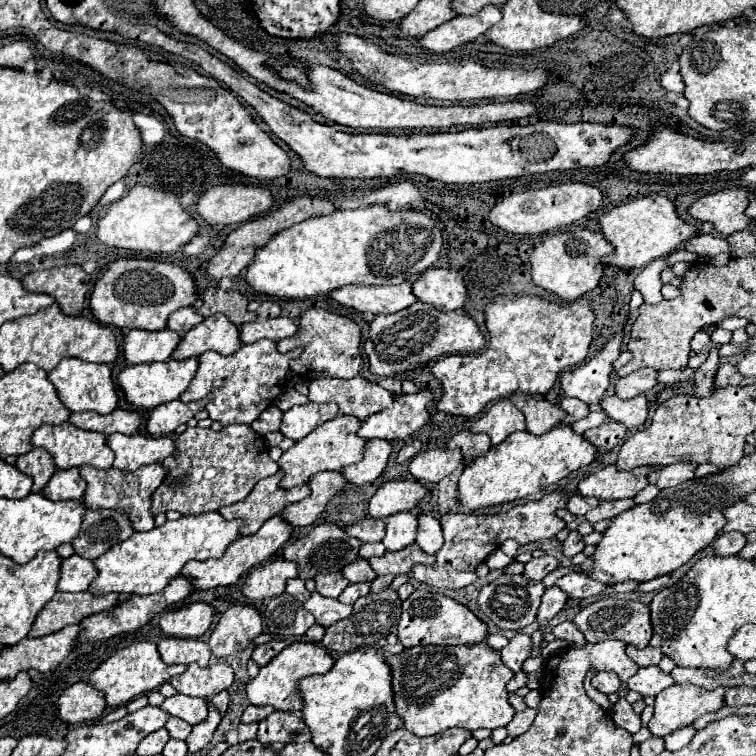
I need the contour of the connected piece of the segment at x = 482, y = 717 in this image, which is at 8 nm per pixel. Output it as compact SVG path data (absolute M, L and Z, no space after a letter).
M484 642L474 646L414 646L406 648L402 654L388 658L392 666L392 688L396 698L396 712L404 720L404 728L416 736L432 736L442 730L460 726L466 730L476 728L500 728L506 726L516 710L508 702L506 684L512 680L514 672L506 668L500 660L500 652L492 650Z

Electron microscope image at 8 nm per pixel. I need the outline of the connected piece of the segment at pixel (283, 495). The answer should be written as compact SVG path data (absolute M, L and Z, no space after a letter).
M278 470L276 474L260 480L252 492L248 494L248 498L244 498L244 502L236 502L222 512L222 516L226 520L234 520L234 518L242 518L246 522L246 526L242 526L242 534L252 534L258 532L258 528L264 524L266 518L280 514L288 504L294 504L302 498L306 498L310 494L308 486L296 486L292 490L284 490L280 488L280 480L282 480L282 470Z

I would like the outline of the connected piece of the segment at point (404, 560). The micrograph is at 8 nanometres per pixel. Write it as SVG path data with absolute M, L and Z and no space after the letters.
M412 544L412 546L408 546L404 550L398 550L398 552L386 552L382 558L370 558L368 562L372 564L376 574L398 576L398 574L410 574L414 564L432 566L434 556L420 550L418 544Z

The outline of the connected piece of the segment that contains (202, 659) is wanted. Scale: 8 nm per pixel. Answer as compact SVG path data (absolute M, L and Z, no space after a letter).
M164 638L158 644L158 652L160 652L160 656L166 664L192 664L192 662L196 662L202 668L208 666L210 656L212 656L210 646L204 640L198 640L198 638L196 640L192 640L192 638Z

